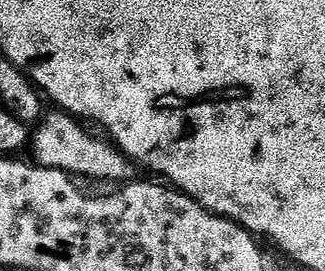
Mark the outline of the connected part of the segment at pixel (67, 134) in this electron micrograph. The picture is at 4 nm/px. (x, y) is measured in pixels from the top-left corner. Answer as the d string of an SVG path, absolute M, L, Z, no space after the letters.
M67 113L55 114L45 114L30 139L31 158L39 166L64 171L81 180L97 179L100 183L108 183L104 185L120 185L133 178L133 164L107 138L95 139L83 122Z

